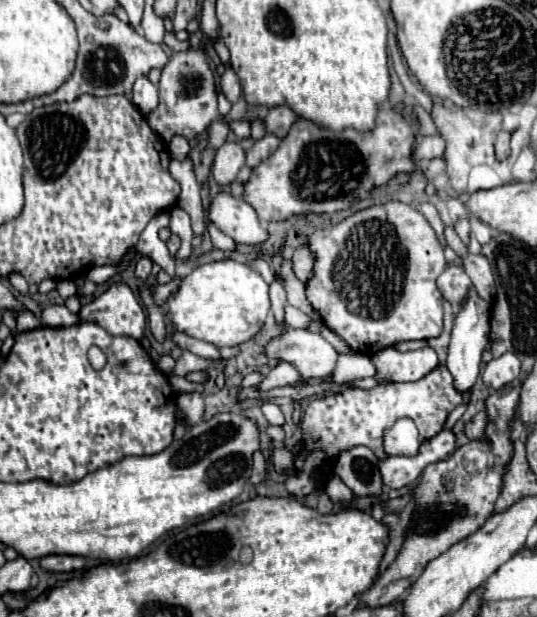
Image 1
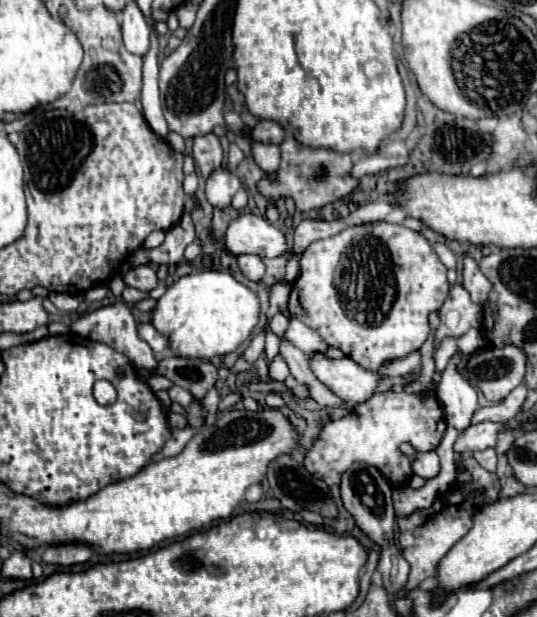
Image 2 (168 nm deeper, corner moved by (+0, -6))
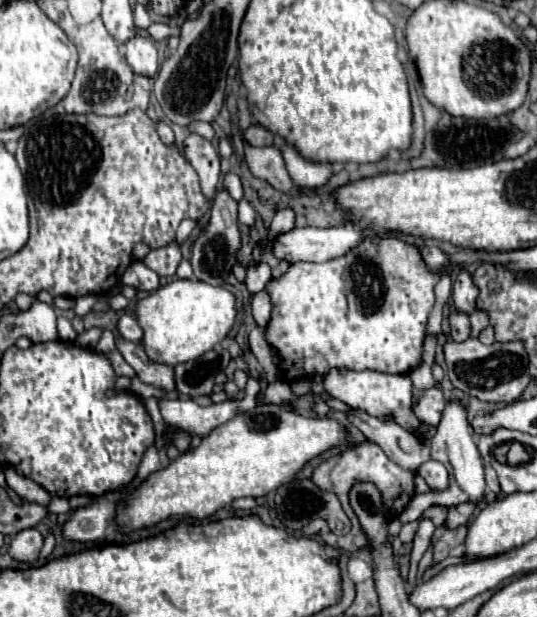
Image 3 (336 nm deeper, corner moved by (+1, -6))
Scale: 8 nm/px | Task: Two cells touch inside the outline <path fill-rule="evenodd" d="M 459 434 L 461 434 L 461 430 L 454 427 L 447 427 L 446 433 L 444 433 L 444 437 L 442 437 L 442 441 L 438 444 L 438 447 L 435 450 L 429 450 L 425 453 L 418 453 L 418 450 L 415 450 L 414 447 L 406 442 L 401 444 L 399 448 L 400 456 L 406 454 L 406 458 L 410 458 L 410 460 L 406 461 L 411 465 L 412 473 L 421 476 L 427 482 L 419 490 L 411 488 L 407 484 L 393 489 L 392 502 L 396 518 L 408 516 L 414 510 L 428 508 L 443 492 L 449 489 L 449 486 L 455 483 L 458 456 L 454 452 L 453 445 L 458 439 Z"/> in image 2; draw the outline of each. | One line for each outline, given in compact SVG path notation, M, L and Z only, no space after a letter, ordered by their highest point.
M447 427L442 441L435 449L441 464L440 472L435 478L427 480L419 490L411 488L407 484L393 489L392 502L396 518L408 516L414 510L428 508L443 492L449 489L449 486L455 483L458 456L454 452L453 445L459 434L461 434L461 430Z
M404 442L399 448L399 454L406 454L406 460L411 465L412 473L421 476L424 480L431 480L435 478L440 472L441 464L439 463L439 456L435 450L429 450L425 453L418 453L414 447Z

